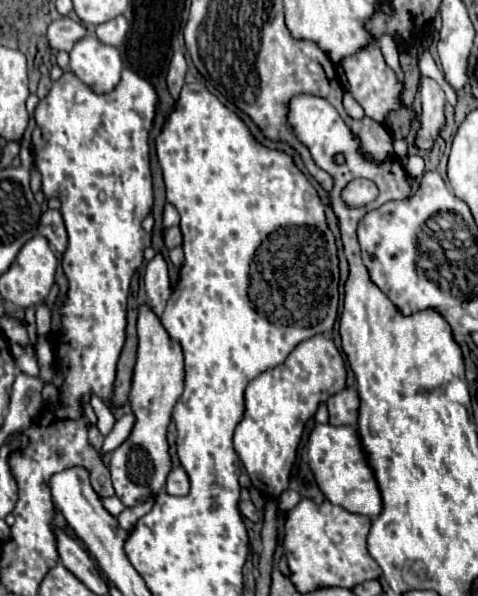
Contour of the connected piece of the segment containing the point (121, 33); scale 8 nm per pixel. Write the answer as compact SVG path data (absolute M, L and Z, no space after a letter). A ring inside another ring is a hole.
M116 17L116 19L112 19L112 21L106 21L106 23L98 25L98 27L96 27L96 37L100 39L100 43L118 47L118 45L124 41L126 31L128 31L126 19L124 19L124 17Z

